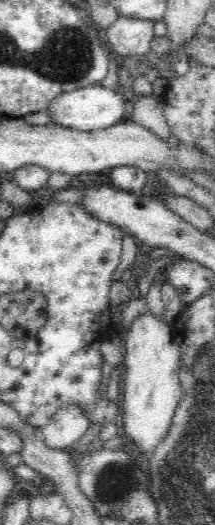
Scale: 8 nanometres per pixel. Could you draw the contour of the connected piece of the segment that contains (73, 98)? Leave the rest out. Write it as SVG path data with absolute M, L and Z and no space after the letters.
M97 84L77 88L77 90L57 96L46 108L46 111L49 116L53 117L57 125L63 125L73 130L92 131L109 128L114 124L123 122L123 118L125 118L125 103L126 99L122 94Z

